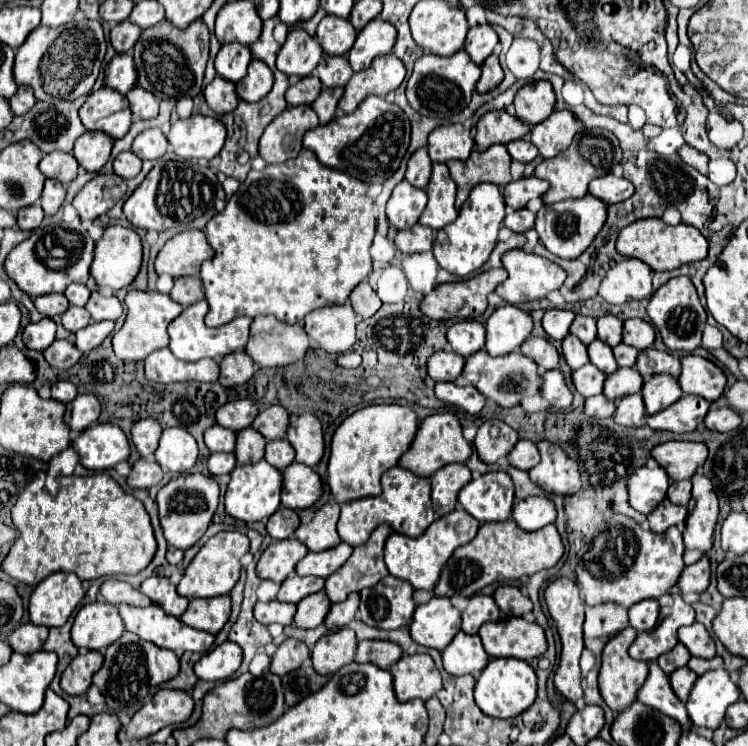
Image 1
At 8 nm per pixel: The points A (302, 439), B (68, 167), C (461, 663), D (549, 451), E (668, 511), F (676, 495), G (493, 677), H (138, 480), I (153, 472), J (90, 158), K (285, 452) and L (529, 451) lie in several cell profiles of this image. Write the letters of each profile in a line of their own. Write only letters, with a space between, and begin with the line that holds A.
A
B
C
D
E
F
G
H I
J
K
L

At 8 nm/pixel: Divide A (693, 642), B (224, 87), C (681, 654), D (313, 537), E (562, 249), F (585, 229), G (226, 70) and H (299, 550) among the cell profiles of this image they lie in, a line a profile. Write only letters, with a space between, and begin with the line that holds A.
A
B
C
D
E F
G
H

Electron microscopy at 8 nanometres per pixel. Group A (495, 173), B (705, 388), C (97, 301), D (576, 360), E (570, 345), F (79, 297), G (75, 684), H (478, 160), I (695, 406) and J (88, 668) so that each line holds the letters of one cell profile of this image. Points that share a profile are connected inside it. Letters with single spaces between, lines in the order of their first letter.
A H
B
C
D E
F
G J
I

